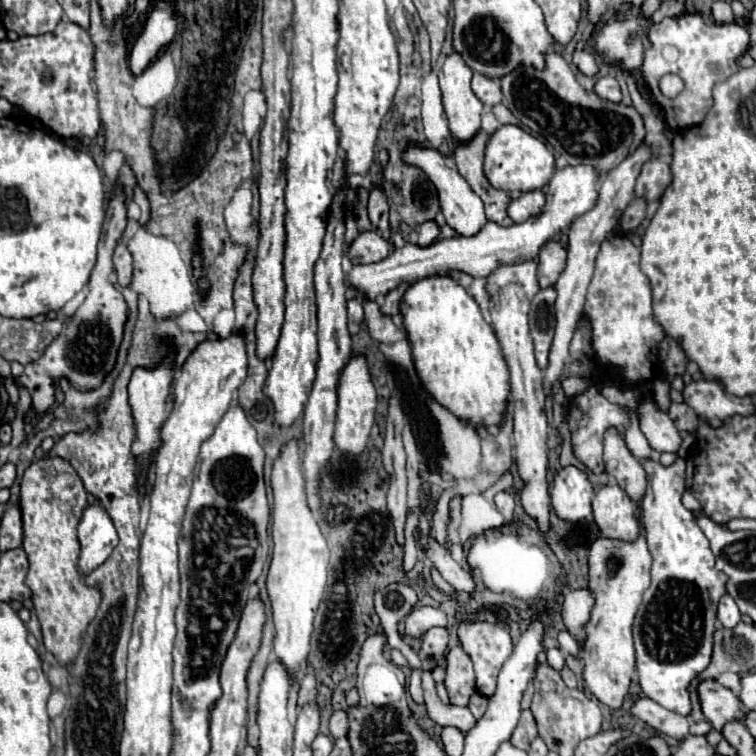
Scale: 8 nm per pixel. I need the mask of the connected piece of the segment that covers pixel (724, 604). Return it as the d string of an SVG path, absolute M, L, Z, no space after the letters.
M724 594L718 602L718 620L724 628L734 628L740 622L740 610L730 594Z

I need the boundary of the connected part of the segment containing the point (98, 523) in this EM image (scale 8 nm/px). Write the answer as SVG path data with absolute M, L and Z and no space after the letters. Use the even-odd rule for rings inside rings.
M92 504L86 508L78 524L78 540L82 544L78 570L86 576L104 564L118 544L116 528L102 506Z

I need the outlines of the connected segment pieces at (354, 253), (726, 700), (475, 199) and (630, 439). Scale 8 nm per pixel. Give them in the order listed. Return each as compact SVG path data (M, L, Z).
M368 230L360 232L354 242L348 246L348 258L354 264L370 264L370 262L380 262L392 252L392 244L382 238L378 230Z
M702 680L698 684L698 700L704 712L704 718L716 728L722 730L722 726L730 720L742 720L746 710L742 710L740 698L718 684L716 680Z
M410 146L402 158L406 160L406 164L414 164L414 166L420 166L426 176L432 180L432 184L436 186L438 190L438 198L440 198L440 204L442 204L442 214L446 216L448 224L460 234L460 236L474 236L482 230L482 226L486 224L486 216L484 216L484 204L480 200L478 194L474 194L474 190L468 186L468 182L448 166L446 162L446 156L442 156L440 152L436 150L430 150L430 148L418 148L418 146Z
M622 406L622 410L628 414L630 418L630 426L626 428L624 432L624 440L626 440L626 446L630 448L630 452L636 456L636 458L650 458L652 456L652 448L648 446L648 440L644 438L644 434L640 432L640 426L638 426L638 418L634 414L632 408L628 406Z

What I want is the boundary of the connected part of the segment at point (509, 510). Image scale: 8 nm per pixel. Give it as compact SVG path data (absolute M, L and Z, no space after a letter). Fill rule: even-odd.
M500 492L500 494L496 494L494 500L496 500L496 506L502 512L502 516L506 520L512 520L514 518L514 498L508 492Z

